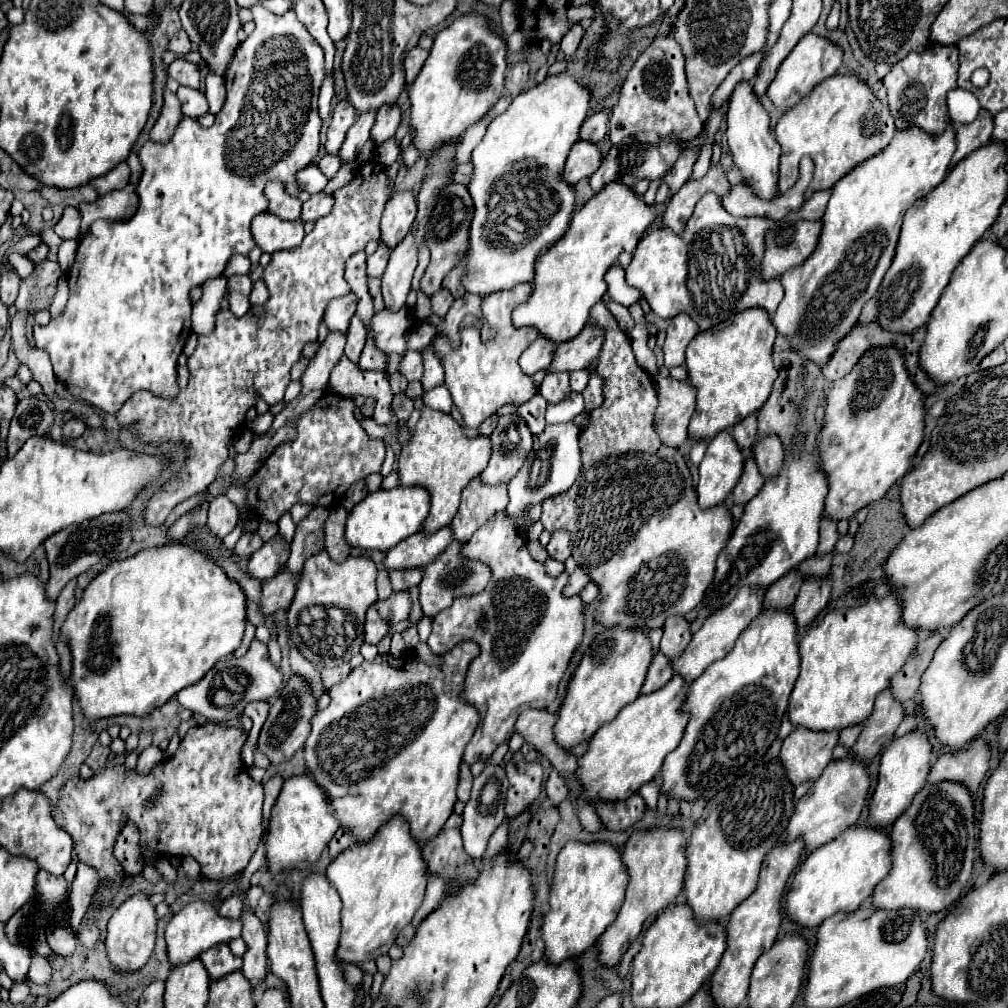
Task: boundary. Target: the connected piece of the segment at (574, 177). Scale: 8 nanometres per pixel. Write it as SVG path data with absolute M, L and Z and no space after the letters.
M577 141L567 157L563 177L567 183L575 185L577 181L591 177L599 169L599 165L601 165L599 147L591 141Z

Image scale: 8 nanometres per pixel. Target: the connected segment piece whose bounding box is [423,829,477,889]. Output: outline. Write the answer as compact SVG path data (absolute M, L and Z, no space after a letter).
M443 829L433 841L427 841L423 845L423 859L429 873L453 877L449 889L453 889L457 883L477 877L477 867L463 851L459 829Z

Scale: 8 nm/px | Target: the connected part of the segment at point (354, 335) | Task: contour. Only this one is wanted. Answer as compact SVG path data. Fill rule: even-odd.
M355 315L355 317L351 319L349 329L347 329L347 345L345 345L345 355L347 355L353 363L359 361L359 355L361 355L361 351L363 351L363 347L365 347L365 337L367 337L367 331L365 331L363 323L359 321L359 317Z

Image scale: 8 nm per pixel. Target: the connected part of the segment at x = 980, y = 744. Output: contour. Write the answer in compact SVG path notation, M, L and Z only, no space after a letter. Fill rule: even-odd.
M977 737L969 745L971 747L959 751L941 753L935 765L931 767L929 783L939 783L949 779L949 781L965 783L971 791L977 791L979 783L985 779L985 773L989 771L991 749L987 741L981 737Z

